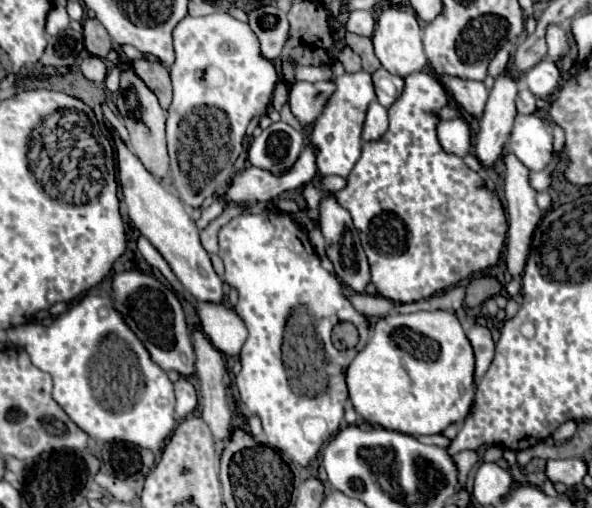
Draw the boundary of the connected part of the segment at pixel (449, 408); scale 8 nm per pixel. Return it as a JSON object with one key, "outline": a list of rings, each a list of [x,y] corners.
{"outline":[[[417,311],[409,315],[387,315],[377,321],[371,329],[371,337],[363,351],[347,367],[345,379],[349,389],[349,399],[355,411],[371,425],[381,425],[405,435],[433,435],[441,433],[451,423],[461,423],[475,397],[473,383],[475,357],[469,339],[455,313],[451,311]]]}

